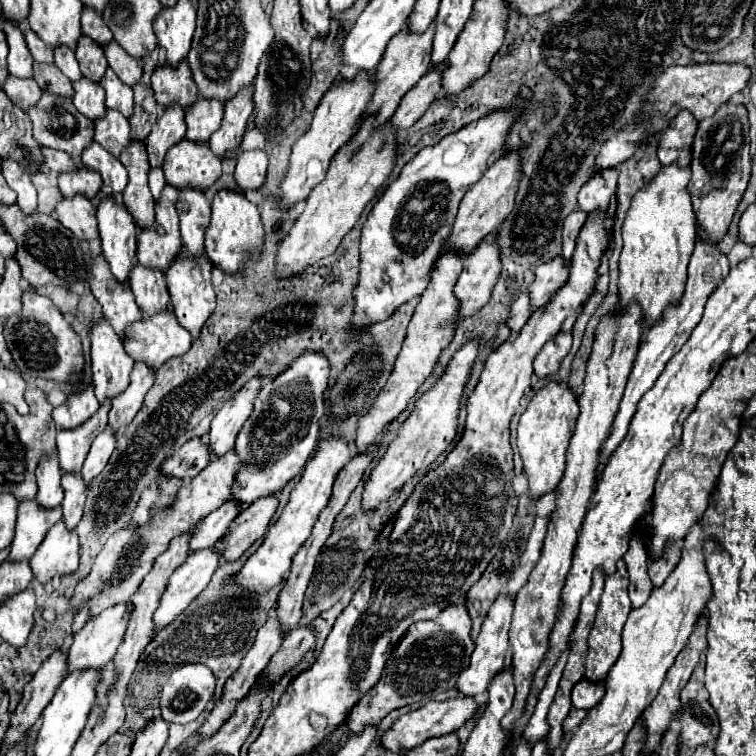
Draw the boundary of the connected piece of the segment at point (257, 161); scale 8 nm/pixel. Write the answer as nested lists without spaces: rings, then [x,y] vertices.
[[[260,149],[240,151],[236,157],[234,179],[242,191],[260,189],[266,179],[266,167],[268,167],[268,157],[264,151]]]

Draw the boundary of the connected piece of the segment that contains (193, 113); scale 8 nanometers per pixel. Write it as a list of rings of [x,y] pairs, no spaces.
[[[198,97],[196,103],[186,107],[186,125],[188,125],[186,137],[190,141],[208,141],[212,131],[220,127],[222,113],[224,107],[220,101]]]

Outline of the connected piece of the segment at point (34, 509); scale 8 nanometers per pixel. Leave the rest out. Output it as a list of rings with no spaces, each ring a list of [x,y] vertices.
[[[24,499],[18,511],[16,535],[12,541],[10,561],[30,559],[30,555],[38,549],[48,529],[62,519],[62,507],[42,507],[36,499]]]

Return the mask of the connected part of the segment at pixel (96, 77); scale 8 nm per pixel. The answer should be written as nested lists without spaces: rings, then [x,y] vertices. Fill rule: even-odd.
[[[82,35],[78,39],[78,43],[76,43],[76,59],[80,63],[82,75],[92,79],[92,81],[100,81],[104,77],[104,71],[108,69],[102,47],[96,41],[92,41],[88,35]]]

